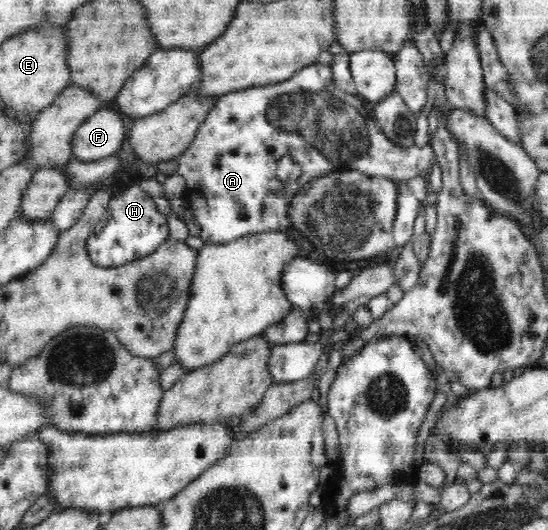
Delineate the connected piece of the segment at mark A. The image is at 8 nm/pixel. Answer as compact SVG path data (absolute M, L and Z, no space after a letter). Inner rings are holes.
M320 63L309 64L293 74L292 78L286 79L284 82L277 82L268 86L251 86L247 90L232 91L231 94L225 94L217 98L213 109L209 111L207 119L203 121L195 139L191 145L177 157L178 173L181 177L185 178L185 191L184 199L189 201L189 209L192 211L195 223L200 228L200 238L204 243L211 243L212 246L220 246L221 243L229 243L235 239L245 238L248 235L263 234L265 232L283 232L283 229L289 227L289 219L287 219L287 211L290 199L310 181L315 181L323 175L327 175L330 171L347 171L349 169L359 170L367 175L381 176L389 180L408 181L415 177L428 177L431 173L431 167L435 165L436 157L431 144L424 147L417 147L415 144L409 147L397 146L395 142L389 141L385 137L381 128L375 124L373 115L369 113L367 105L358 99L356 95L347 93L339 89L339 86L333 82L331 66L323 65ZM288 155L294 159L301 167L302 174L293 181L283 182L275 176L274 170L277 167L277 161L281 157Z

